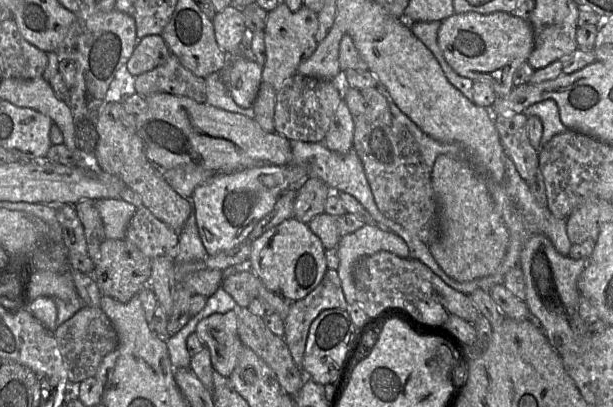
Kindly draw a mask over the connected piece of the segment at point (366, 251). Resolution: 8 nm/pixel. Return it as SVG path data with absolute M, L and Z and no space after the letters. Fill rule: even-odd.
M365 224L341 237L337 249L340 262L336 271L348 304L356 302L352 269L361 258L379 251L388 251L401 258L409 257L409 249L403 239L375 224Z

